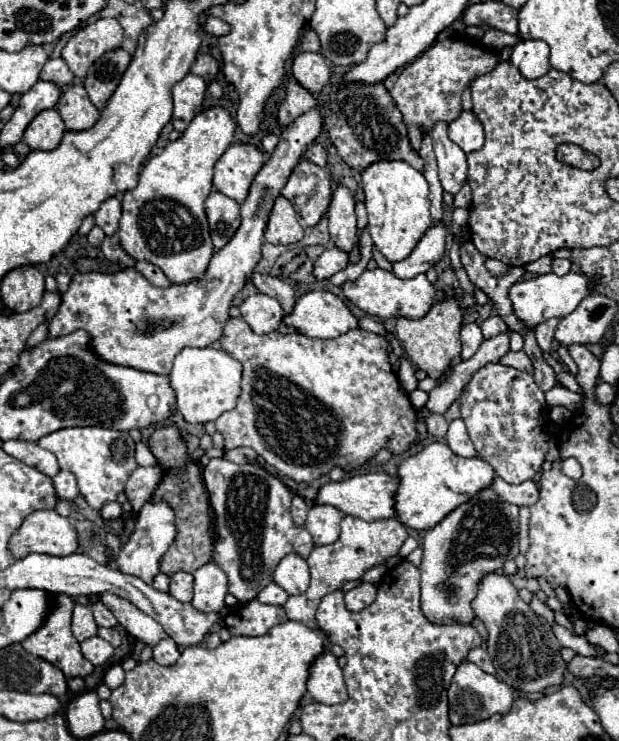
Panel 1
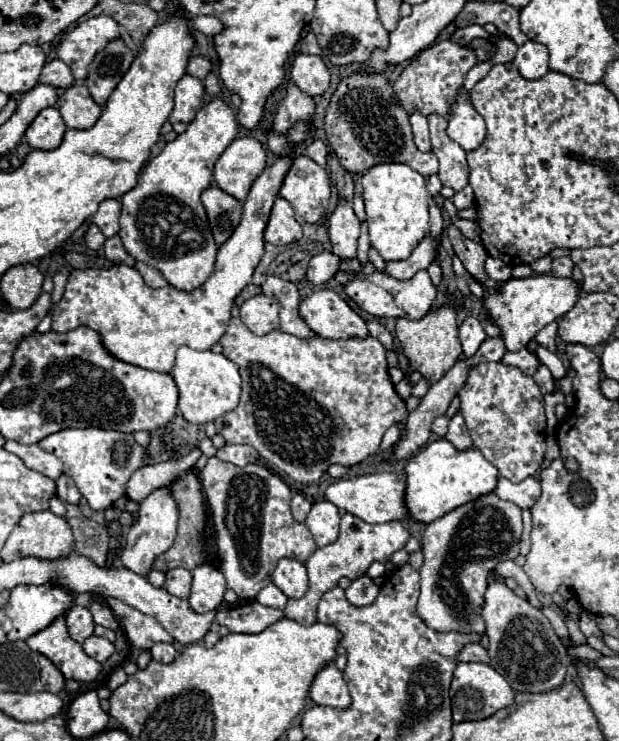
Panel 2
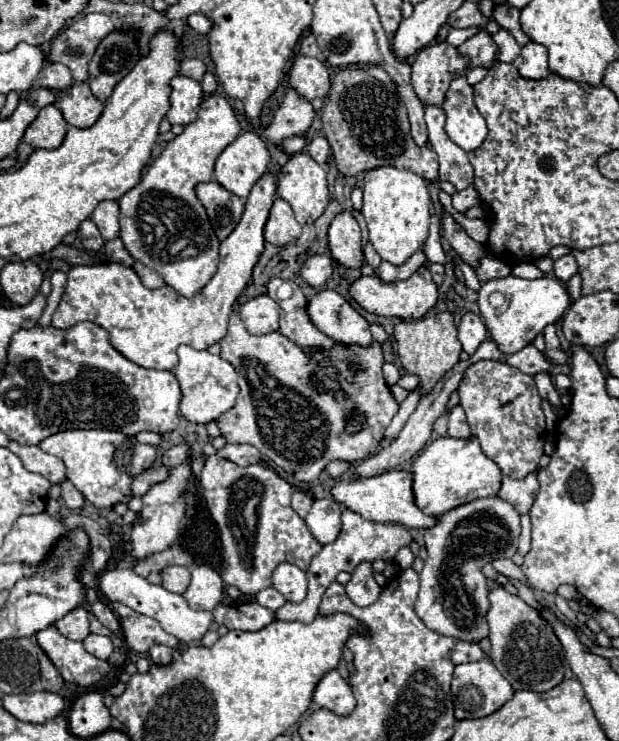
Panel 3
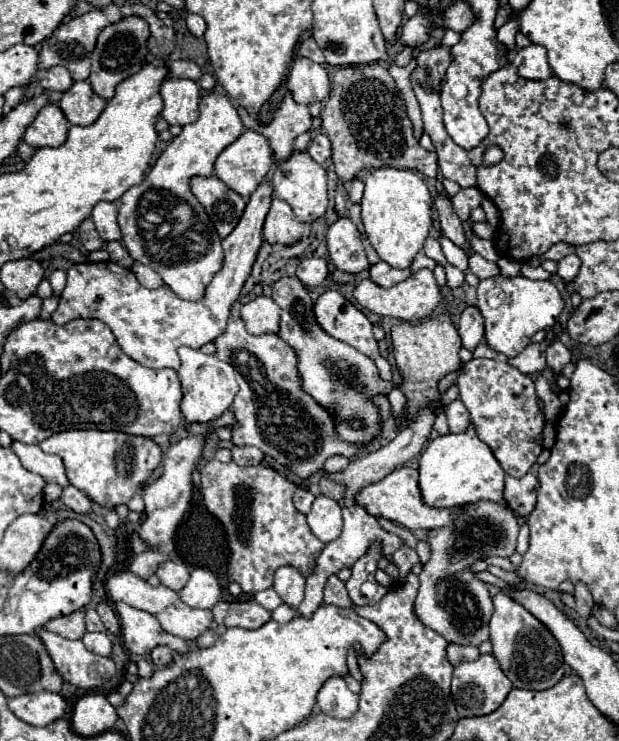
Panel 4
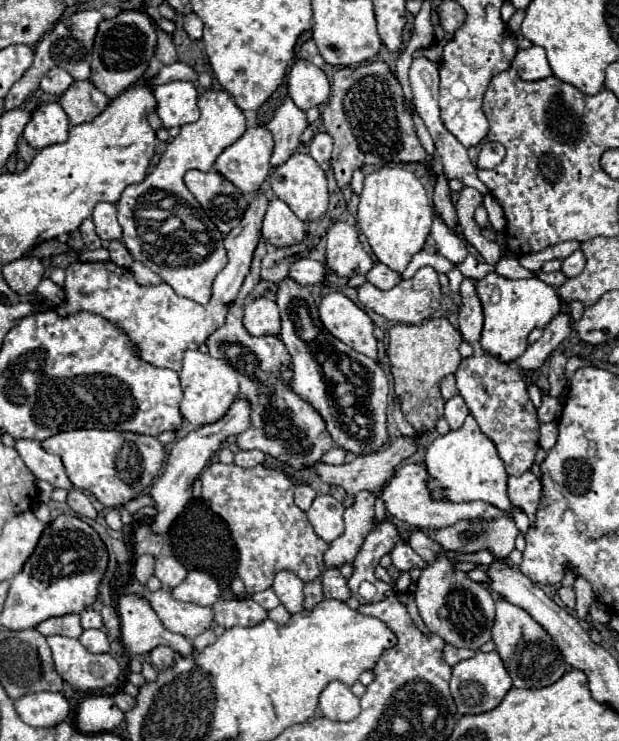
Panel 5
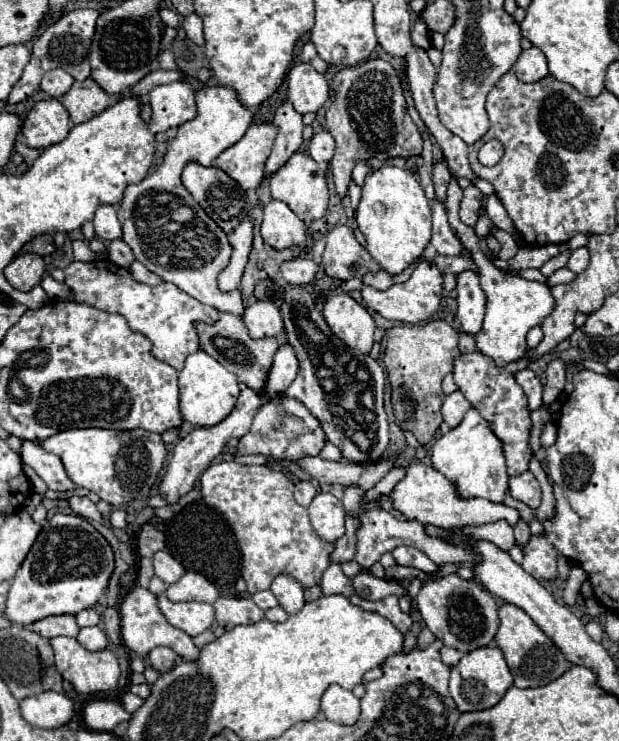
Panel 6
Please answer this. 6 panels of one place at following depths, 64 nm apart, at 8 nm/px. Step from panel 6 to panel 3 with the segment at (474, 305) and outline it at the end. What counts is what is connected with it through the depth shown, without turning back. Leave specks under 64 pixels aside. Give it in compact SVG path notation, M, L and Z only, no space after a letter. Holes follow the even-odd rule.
M472 312L464 314L462 320L460 320L460 326L458 326L458 340L460 340L462 348L464 348L464 352L474 354L476 348L486 338L488 338L488 330L486 330L482 318L476 316L476 314L472 314Z

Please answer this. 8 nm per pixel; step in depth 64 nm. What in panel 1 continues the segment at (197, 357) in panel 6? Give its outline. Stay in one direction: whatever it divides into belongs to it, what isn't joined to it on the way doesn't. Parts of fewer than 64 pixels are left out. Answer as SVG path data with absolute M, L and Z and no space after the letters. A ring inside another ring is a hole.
M212 346L206 348L184 348L174 358L174 368L170 372L170 384L176 394L176 408L190 424L214 422L224 412L232 410L240 396L242 364L224 350Z

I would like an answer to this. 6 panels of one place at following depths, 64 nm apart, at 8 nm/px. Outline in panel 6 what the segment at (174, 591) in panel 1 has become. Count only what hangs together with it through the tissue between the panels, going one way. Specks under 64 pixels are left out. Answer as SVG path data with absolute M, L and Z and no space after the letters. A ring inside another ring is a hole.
M156 552L154 554L154 572L166 586L170 586L170 584L176 584L176 580L180 580L180 576L184 576L186 570L170 554Z

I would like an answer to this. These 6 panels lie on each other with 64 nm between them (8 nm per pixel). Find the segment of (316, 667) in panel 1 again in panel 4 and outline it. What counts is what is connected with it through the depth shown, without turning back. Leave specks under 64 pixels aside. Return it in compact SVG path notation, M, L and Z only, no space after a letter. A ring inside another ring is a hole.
M332 676L324 682L316 698L322 712L334 718L352 718L358 710L358 696L348 690L346 682L340 676Z

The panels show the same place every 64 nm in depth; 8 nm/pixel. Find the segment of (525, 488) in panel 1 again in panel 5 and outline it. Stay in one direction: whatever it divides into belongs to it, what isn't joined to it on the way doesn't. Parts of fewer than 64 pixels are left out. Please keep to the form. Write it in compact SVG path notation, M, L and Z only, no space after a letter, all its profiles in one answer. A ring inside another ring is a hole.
M530 470L522 476L508 478L508 498L530 518L530 524L534 524L534 514L540 502L540 490L540 480Z

